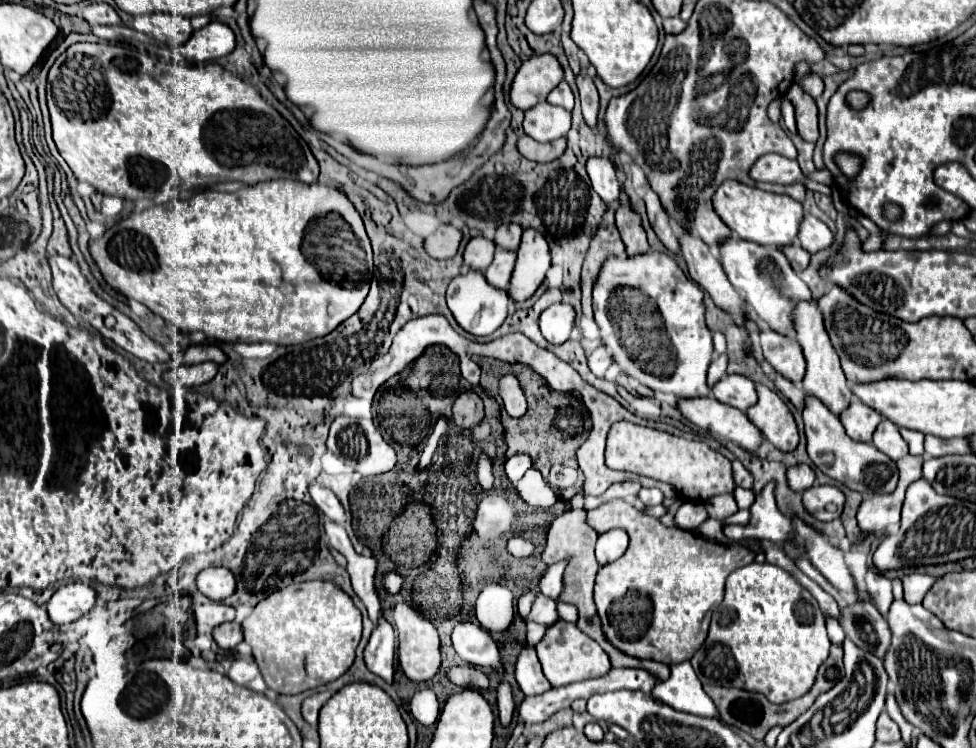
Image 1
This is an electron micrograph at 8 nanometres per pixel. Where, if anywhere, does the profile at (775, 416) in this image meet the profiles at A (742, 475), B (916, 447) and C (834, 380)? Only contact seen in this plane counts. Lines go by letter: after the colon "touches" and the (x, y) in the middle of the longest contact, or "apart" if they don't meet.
A: apart
B: apart
C: apart

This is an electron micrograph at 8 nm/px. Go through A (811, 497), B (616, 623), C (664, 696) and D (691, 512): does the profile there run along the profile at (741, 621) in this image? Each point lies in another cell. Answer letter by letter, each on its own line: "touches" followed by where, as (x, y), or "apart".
A: apart
B: touches (716, 605)
C: touches (696, 674)
D: apart

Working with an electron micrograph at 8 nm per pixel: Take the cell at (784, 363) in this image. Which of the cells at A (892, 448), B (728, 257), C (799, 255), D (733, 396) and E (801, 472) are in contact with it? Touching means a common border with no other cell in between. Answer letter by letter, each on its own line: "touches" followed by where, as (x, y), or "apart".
A: apart
B: touches (780, 334)
C: apart
D: apart
E: apart

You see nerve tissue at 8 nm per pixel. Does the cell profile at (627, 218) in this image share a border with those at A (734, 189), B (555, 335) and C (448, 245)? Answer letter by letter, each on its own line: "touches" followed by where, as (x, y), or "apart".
A: apart
B: apart
C: apart

